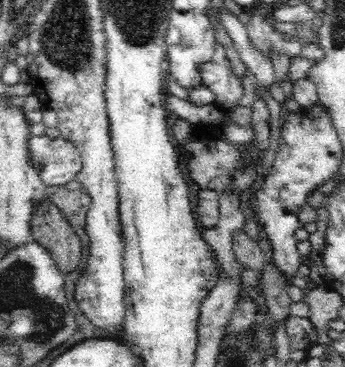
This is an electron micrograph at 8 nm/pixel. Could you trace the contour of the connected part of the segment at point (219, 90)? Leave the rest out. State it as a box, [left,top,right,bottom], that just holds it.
[198,43,243,112]

